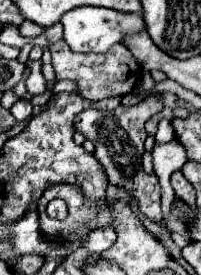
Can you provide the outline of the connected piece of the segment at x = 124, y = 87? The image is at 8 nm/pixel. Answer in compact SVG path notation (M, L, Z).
M62 39L52 43L52 63L54 63L54 71L56 71L56 81L62 79L70 79L76 83L76 95L90 99L90 101L100 101L100 99L108 99L108 97L122 97L126 93L130 93L140 75L142 69L136 63L136 59L132 59L132 53L122 45L116 43L116 47L108 49L106 53L74 53Z

